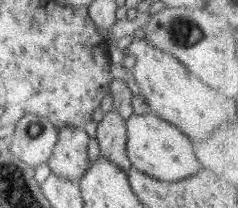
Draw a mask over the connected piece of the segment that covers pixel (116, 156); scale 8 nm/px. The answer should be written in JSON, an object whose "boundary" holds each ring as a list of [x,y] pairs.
{"boundary":[[[113,107],[109,113],[104,114],[103,120],[97,124],[96,131],[100,156],[127,172],[132,164],[127,156],[126,120]]]}

